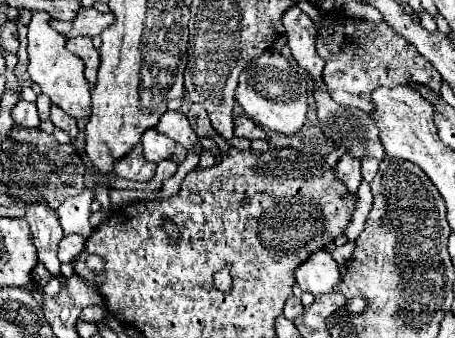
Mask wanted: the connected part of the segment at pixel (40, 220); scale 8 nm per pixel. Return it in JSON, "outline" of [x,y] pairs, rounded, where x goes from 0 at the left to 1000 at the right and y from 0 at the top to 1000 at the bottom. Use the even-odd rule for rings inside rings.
{"outline":[[[59,604],[55,651],[68,669],[68,698],[73,698],[73,722],[81,734],[86,775],[99,781],[99,793],[112,805],[112,817],[134,834],[134,852],[147,852],[147,834],[143,834],[138,811],[130,805],[134,775],[125,763],[130,716],[138,704],[134,663],[125,657],[125,627],[108,621],[103,604]]]}

